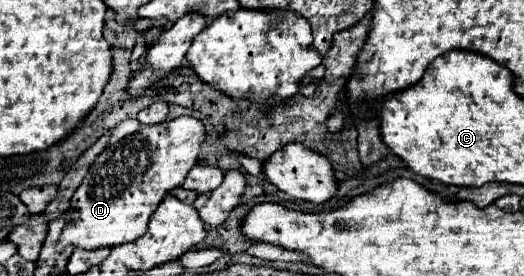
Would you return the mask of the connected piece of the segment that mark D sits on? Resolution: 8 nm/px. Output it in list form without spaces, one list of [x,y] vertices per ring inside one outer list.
[[[177,117],[173,121],[143,127],[141,131],[107,147],[89,167],[83,183],[71,197],[75,217],[65,225],[57,251],[67,245],[75,249],[103,249],[131,243],[147,231],[149,217],[163,197],[179,187],[195,167],[205,129],[195,117]]]

